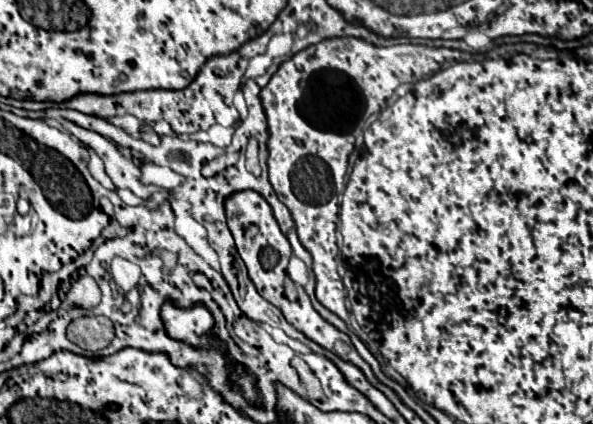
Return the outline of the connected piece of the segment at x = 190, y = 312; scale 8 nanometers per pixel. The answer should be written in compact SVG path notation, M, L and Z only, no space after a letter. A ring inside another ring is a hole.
M167 300L161 306L161 320L167 330L167 336L187 342L189 346L195 348L203 348L203 350L215 348L225 352L223 342L219 342L219 338L211 334L211 330L215 328L215 318L203 304L181 308L175 306L171 300Z

